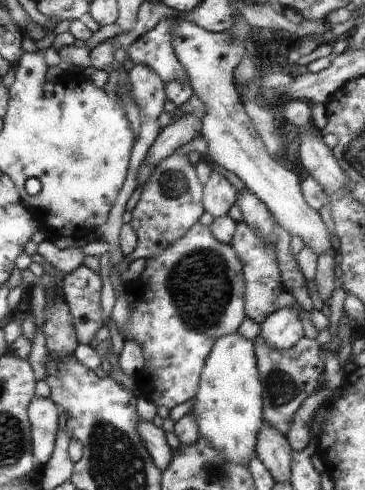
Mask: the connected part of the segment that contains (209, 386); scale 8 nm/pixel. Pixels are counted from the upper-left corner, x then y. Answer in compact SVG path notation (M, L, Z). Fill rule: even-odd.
M229 333L215 345L211 361L207 361L207 373L203 373L203 389L195 396L195 405L190 413L195 415L200 437L207 437L215 449L221 449L230 461L248 465L257 452L258 433L263 421L261 380L257 369L254 341L241 333Z

